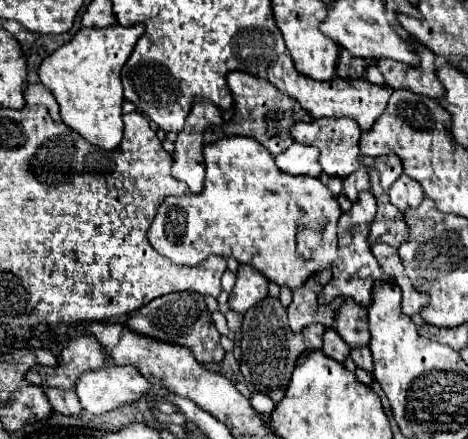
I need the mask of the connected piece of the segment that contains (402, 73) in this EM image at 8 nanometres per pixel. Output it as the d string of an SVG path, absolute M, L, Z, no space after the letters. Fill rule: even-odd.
M416 42L416 54L422 60L420 68L412 68L394 60L378 60L376 66L370 66L366 70L366 80L378 86L390 86L394 90L410 90L416 94L424 94L430 98L442 98L444 96L444 86L434 74L434 52L424 48L422 44Z

